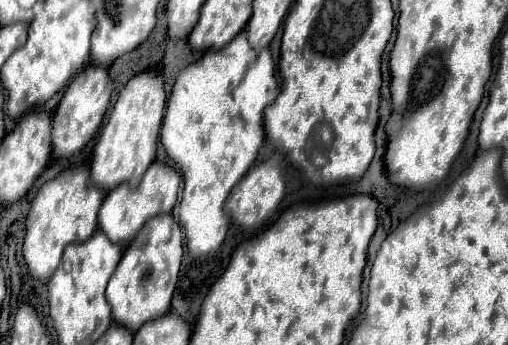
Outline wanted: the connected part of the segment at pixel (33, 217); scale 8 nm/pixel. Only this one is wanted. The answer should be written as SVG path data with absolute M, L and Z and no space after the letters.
M77 165L73 169L61 171L55 179L43 183L39 193L31 203L31 211L27 215L27 233L23 243L23 257L29 273L35 279L49 281L53 269L61 263L63 249L69 243L87 241L97 231L97 213L105 199L105 193L97 187L89 185L89 167Z

